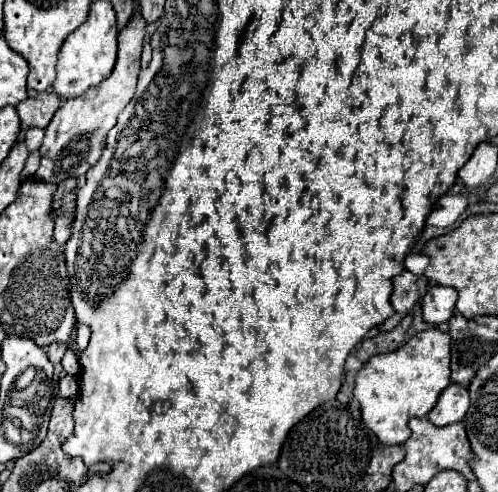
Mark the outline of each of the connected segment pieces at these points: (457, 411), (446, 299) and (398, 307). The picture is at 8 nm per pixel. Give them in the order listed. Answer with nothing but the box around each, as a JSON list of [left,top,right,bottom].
[[428,384,470,426],[422,286,458,324],[382,270,428,328]]

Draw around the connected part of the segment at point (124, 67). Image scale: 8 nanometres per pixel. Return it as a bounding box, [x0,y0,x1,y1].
[36,12,146,184]

